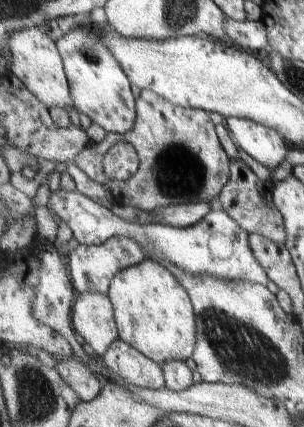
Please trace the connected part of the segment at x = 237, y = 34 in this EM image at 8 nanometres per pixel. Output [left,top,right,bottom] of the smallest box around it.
[224,16,270,51]

